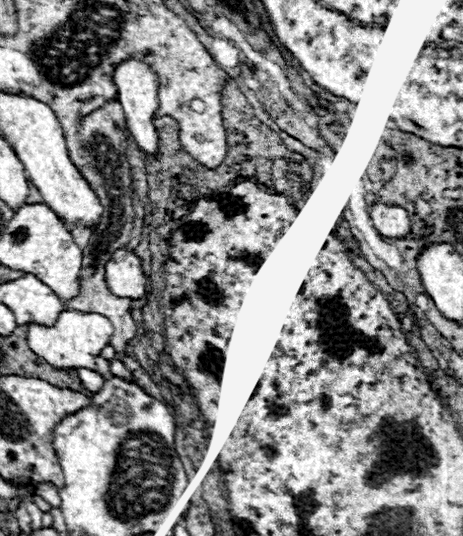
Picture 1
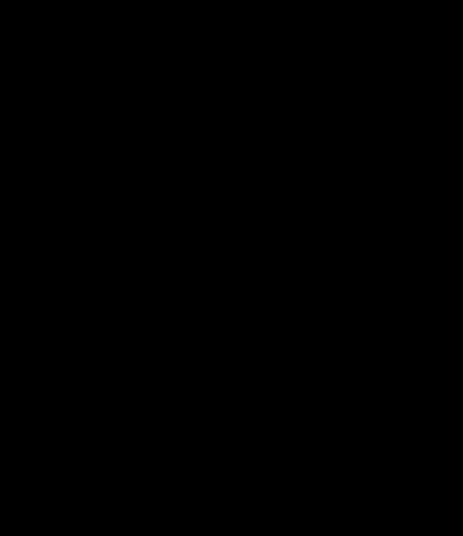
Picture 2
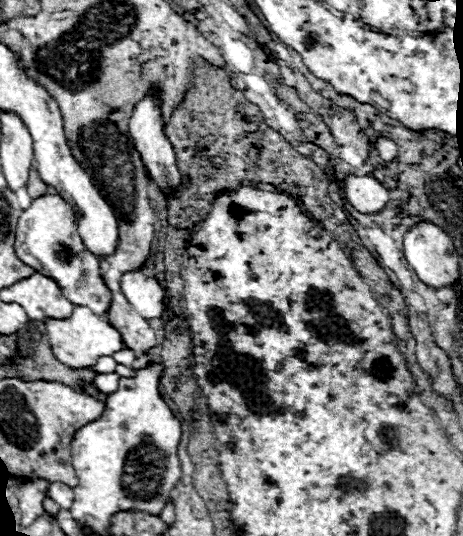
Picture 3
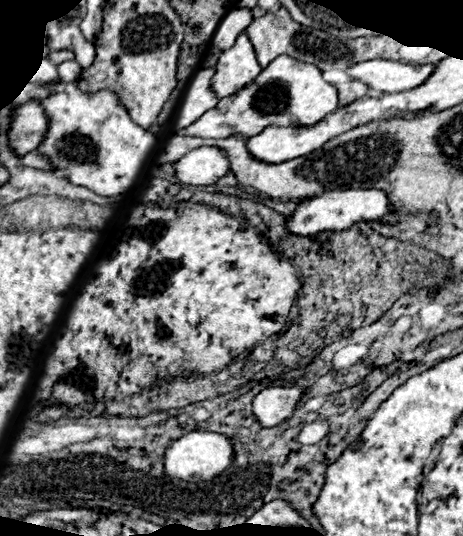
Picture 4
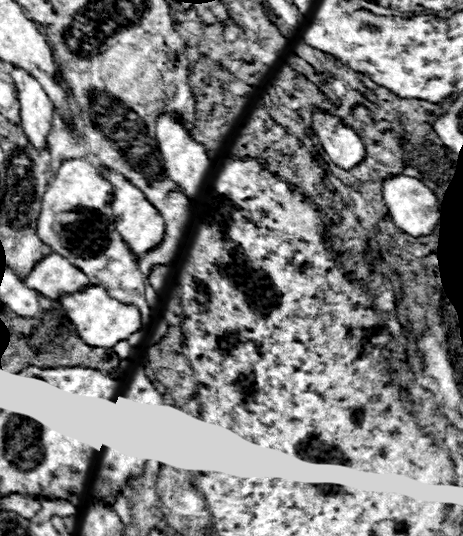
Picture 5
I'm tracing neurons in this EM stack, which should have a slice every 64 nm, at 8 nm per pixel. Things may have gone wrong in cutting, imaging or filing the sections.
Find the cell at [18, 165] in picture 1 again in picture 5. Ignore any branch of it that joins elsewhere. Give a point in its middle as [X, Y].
[36, 110]

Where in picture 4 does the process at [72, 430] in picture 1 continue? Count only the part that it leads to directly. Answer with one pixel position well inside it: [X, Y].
[91, 139]

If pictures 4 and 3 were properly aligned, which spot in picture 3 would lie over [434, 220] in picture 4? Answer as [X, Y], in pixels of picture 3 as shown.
[147, 65]

